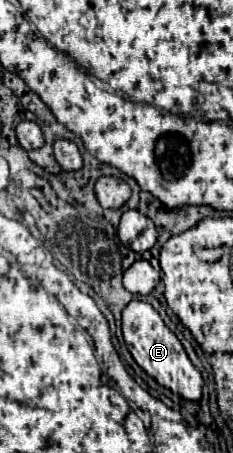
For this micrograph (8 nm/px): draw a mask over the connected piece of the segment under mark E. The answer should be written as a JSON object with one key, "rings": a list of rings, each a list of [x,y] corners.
{"rings":[[[132,300],[122,312],[122,332],[124,332],[124,340],[126,340],[126,346],[132,354],[132,358],[148,376],[152,376],[160,386],[170,388],[174,394],[184,396],[186,400],[200,398],[200,394],[202,394],[200,372],[186,356],[180,340],[174,336],[174,332],[170,332],[170,328],[162,322],[160,314],[150,304],[146,304],[142,300]]]}

